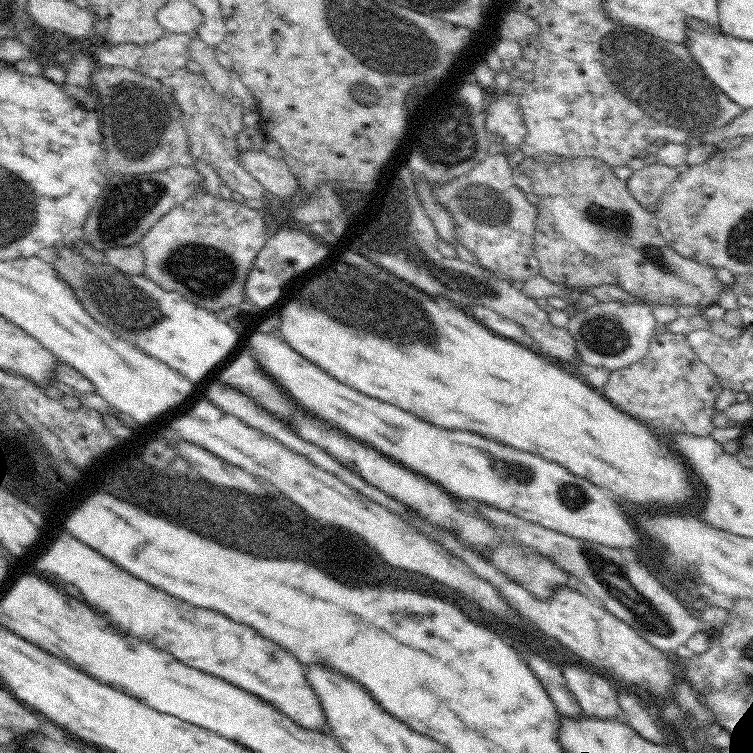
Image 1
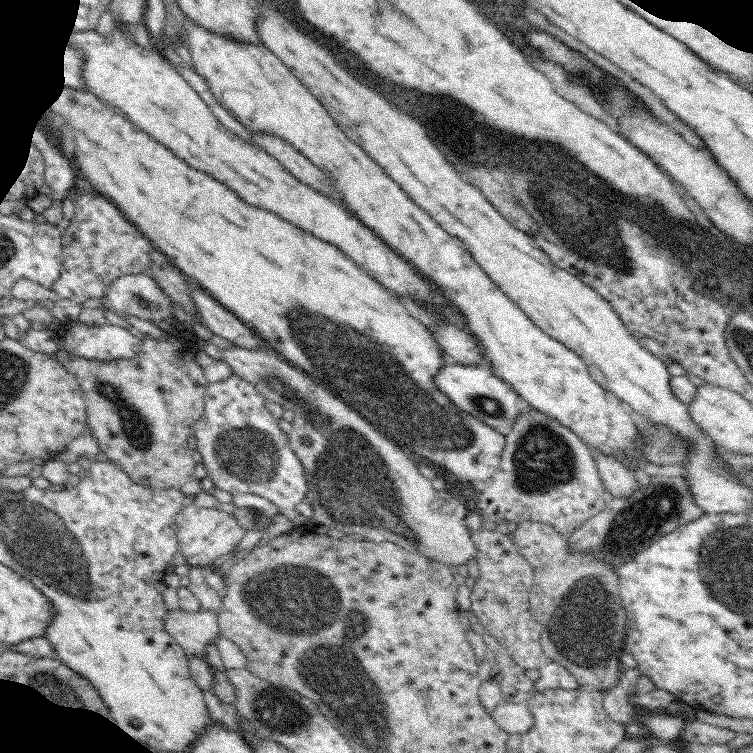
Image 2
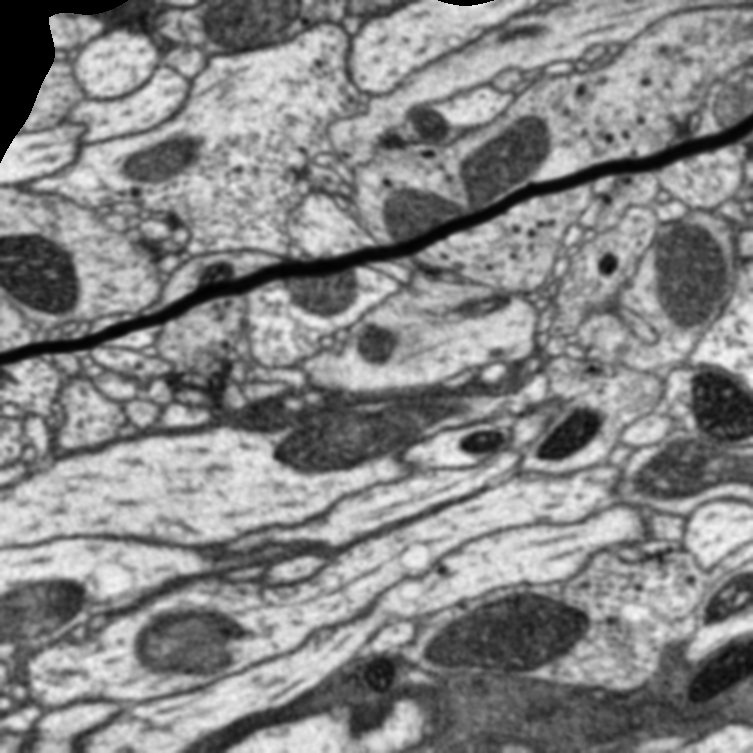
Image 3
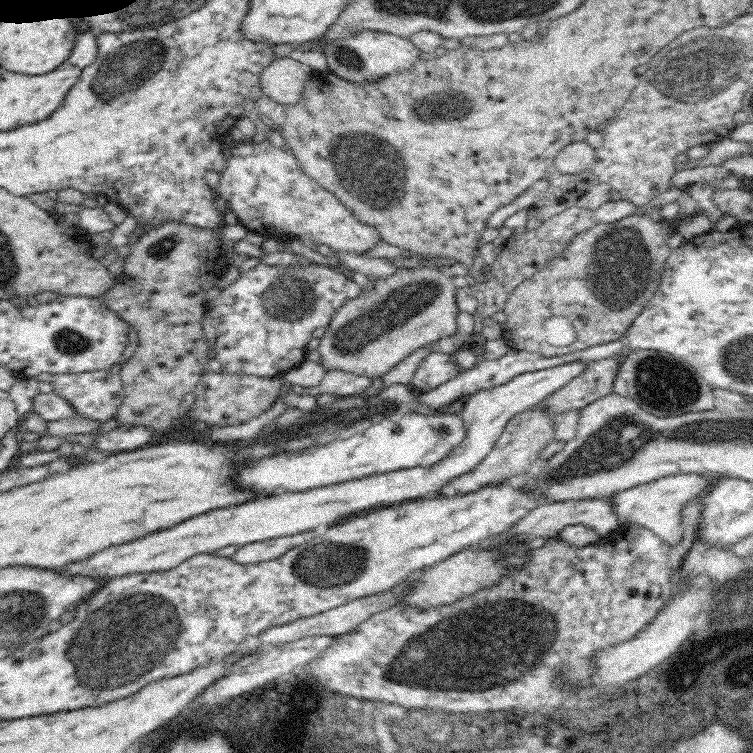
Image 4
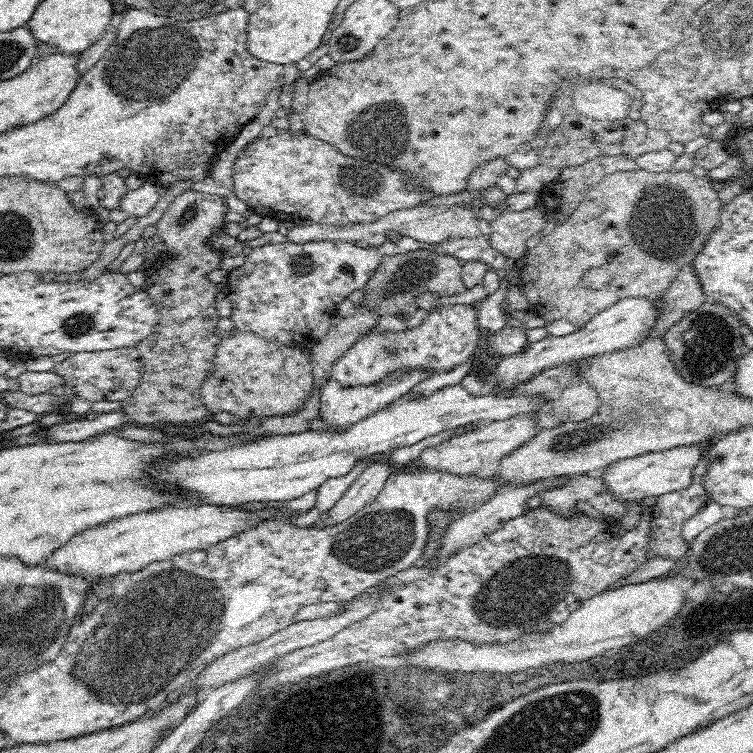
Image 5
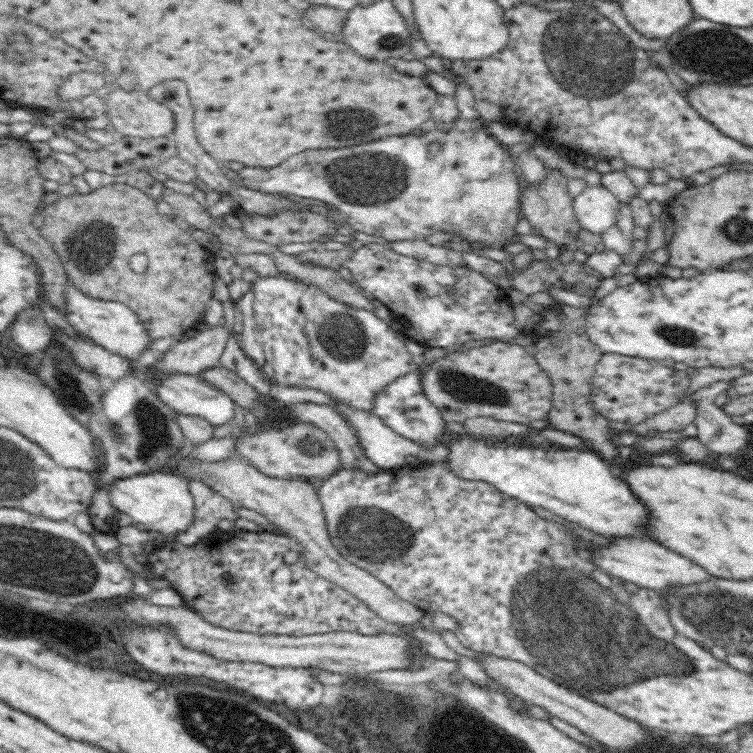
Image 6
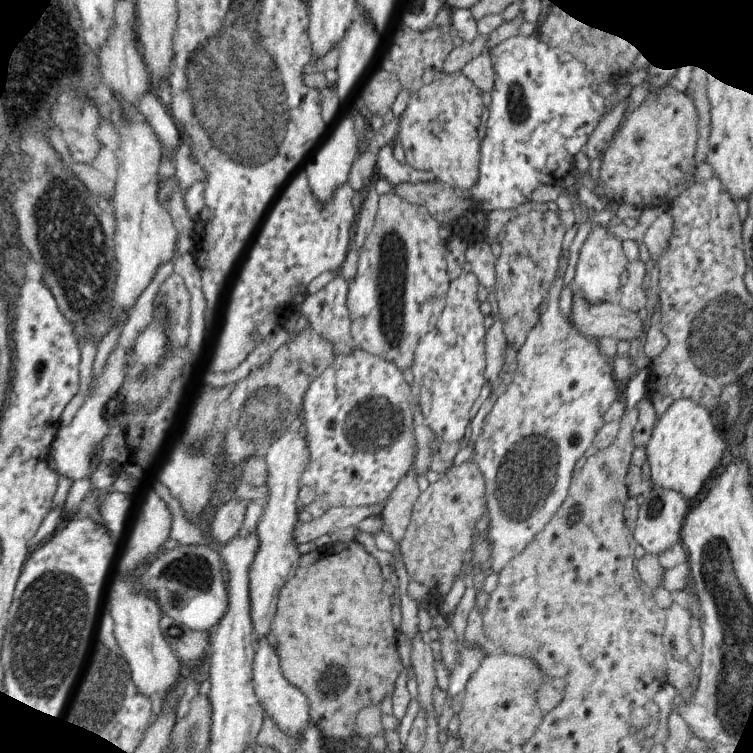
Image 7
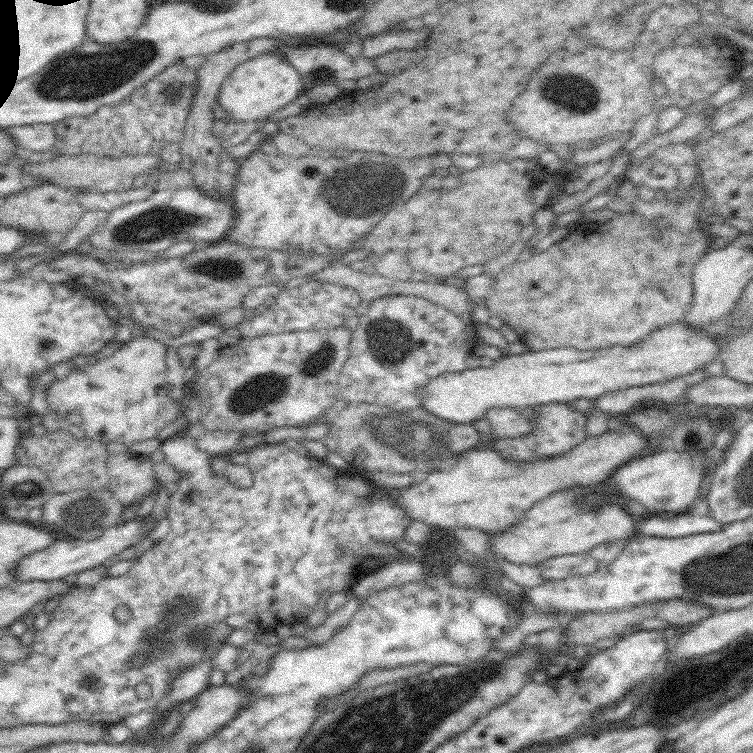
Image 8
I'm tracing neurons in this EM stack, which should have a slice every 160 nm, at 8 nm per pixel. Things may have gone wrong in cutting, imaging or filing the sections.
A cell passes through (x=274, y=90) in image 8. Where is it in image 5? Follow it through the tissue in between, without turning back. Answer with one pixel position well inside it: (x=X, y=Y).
(x=294, y=21)

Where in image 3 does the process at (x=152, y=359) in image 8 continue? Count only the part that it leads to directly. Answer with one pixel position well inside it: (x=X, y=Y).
(x=129, y=364)

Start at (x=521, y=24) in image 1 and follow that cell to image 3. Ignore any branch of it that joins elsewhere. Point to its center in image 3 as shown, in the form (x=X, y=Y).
(x=565, y=32)

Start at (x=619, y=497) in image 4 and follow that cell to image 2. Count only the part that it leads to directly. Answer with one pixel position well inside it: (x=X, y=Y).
(x=728, y=419)

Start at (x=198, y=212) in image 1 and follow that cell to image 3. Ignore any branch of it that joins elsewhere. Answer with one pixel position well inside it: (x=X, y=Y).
(x=603, y=400)

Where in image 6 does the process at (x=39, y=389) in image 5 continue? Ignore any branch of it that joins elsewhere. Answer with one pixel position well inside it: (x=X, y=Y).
(x=715, y=432)

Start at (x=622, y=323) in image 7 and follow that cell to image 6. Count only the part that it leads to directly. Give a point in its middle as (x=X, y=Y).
(x=547, y=206)

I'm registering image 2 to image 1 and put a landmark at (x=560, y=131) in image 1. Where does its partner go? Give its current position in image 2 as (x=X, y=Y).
(x=147, y=513)

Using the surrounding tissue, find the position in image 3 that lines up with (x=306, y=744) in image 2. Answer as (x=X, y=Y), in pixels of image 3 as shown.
(x=471, y=99)

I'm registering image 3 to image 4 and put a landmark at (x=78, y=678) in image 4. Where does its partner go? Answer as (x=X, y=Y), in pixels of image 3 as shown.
(x=125, y=682)

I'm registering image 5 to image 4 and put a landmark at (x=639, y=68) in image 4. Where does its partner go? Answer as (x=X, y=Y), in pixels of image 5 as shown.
(x=674, y=19)

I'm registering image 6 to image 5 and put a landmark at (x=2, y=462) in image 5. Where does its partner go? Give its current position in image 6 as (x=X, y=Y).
(x=722, y=478)

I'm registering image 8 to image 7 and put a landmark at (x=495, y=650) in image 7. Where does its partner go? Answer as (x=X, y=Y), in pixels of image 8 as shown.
(x=547, y=129)

